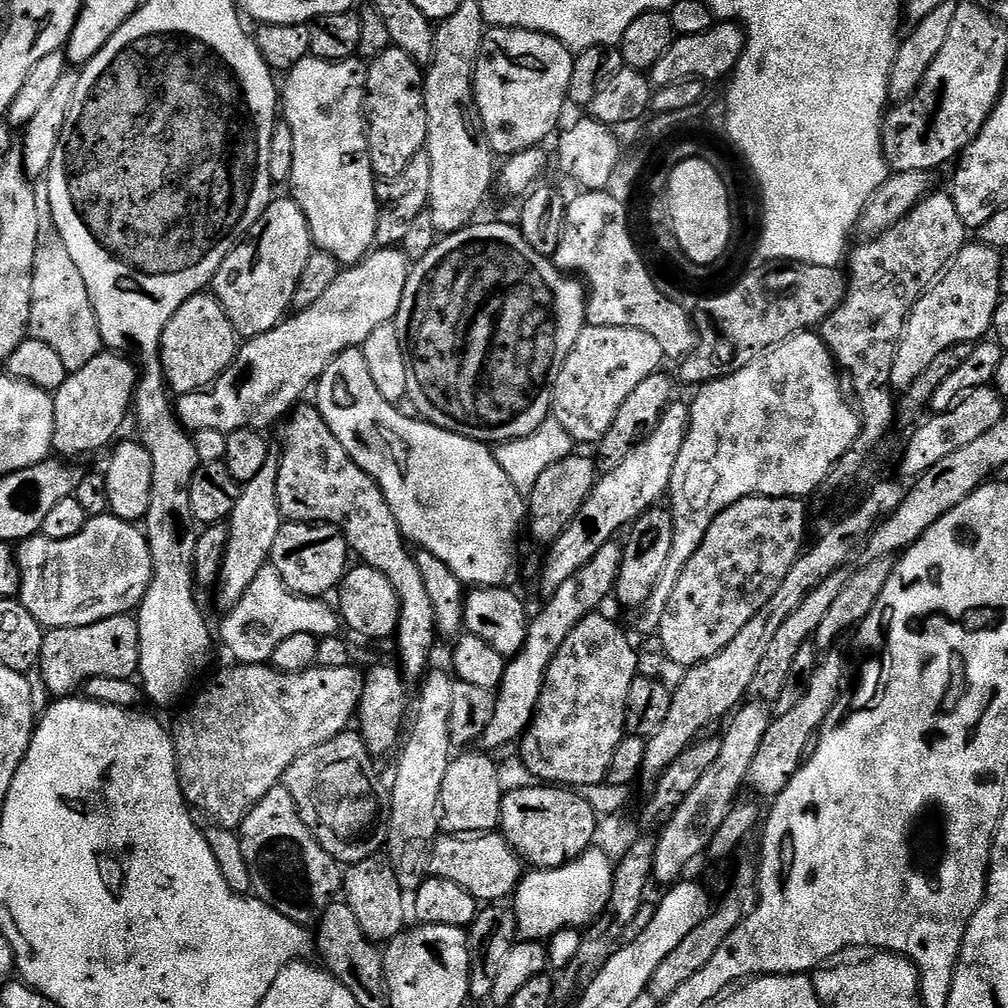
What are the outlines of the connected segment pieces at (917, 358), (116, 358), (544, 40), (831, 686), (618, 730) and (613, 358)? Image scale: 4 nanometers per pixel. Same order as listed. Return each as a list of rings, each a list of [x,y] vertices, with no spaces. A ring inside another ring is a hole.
[[[979,242],[965,244],[943,276],[921,296],[908,315],[904,332],[900,335],[898,350],[890,370],[892,387],[903,390],[911,386],[914,378],[950,346],[970,344],[985,339],[992,332],[992,319],[1000,305],[1000,262],[1002,256],[997,249]]]
[[[111,350],[100,351],[91,362],[86,362],[86,366],[82,366],[82,370],[69,372],[66,382],[62,382],[62,386],[56,389],[52,398],[56,407],[54,438],[52,439],[55,455],[60,458],[88,456],[91,452],[102,451],[104,447],[107,449],[121,435],[121,433],[119,434],[120,427],[123,426],[124,419],[127,416],[129,419],[130,413],[133,411],[137,383],[137,365],[129,357]]]
[[[492,28],[487,33],[480,60],[476,64],[476,105],[484,123],[484,133],[493,153],[507,158],[543,145],[544,139],[557,131],[556,123],[569,103],[568,87],[574,74],[574,53],[562,42],[541,32],[526,32],[521,28]]]
[[[836,650],[829,651],[825,656],[828,657],[825,660],[823,657],[813,668],[812,675],[808,677],[806,687],[801,691],[798,702],[794,702],[793,708],[786,714],[776,716],[769,723],[762,744],[758,746],[758,752],[750,762],[746,784],[760,796],[775,798],[782,794],[782,790],[786,790],[805,759],[806,746],[813,743],[814,734],[824,727],[824,720],[842,694],[842,685],[846,680],[844,660]]]
[[[600,615],[582,618],[566,642],[562,642],[558,654],[548,667],[536,713],[532,715],[532,718],[538,718],[531,722],[534,732],[530,738],[526,738],[526,750],[518,750],[518,754],[526,754],[526,759],[522,761],[523,767],[534,768],[534,778],[548,786],[567,786],[576,790],[582,784],[594,786],[605,783],[610,762],[614,762],[614,750],[618,750],[618,742],[622,742],[626,735],[626,698],[638,675],[638,652],[634,644],[632,648],[627,634],[610,617]],[[534,742],[538,742],[542,756],[534,756]]]
[[[622,326],[585,327],[556,379],[556,391],[552,394],[554,419],[565,428],[577,445],[599,445],[600,439],[614,426],[622,404],[646,378],[650,378],[650,374],[661,371],[663,364],[660,363],[665,363],[665,360],[662,346],[658,346],[657,340],[650,338],[650,334],[642,334],[642,330],[626,330]]]

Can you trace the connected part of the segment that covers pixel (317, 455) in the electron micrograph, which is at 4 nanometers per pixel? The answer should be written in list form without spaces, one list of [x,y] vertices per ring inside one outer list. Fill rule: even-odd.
[[[300,406],[291,413],[287,421],[288,433],[284,436],[284,452],[279,453],[280,469],[278,470],[278,506],[280,515],[285,521],[298,524],[333,524],[348,539],[348,547],[353,553],[361,556],[363,563],[369,568],[386,574],[389,582],[396,587],[396,597],[400,599],[400,622],[396,626],[394,641],[400,647],[400,660],[403,671],[409,677],[423,673],[429,667],[428,655],[438,641],[438,629],[434,605],[430,602],[430,594],[426,594],[426,582],[422,582],[422,570],[418,570],[416,557],[410,551],[404,536],[400,533],[398,522],[382,494],[382,490],[350,458],[346,446],[334,438],[334,430],[326,424],[315,406]]]

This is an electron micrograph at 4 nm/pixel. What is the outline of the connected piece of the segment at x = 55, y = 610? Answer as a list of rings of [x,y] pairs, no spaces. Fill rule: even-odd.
[[[111,514],[93,516],[74,538],[51,540],[43,534],[31,536],[15,549],[16,565],[20,567],[20,603],[34,614],[45,630],[77,628],[102,622],[106,618],[123,616],[139,609],[152,581],[152,551],[148,537],[135,523]]]

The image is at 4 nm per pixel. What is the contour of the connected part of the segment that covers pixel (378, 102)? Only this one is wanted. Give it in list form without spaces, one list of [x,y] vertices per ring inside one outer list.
[[[398,47],[387,48],[366,68],[366,131],[372,170],[377,177],[395,181],[403,177],[412,160],[425,151],[425,73]]]

